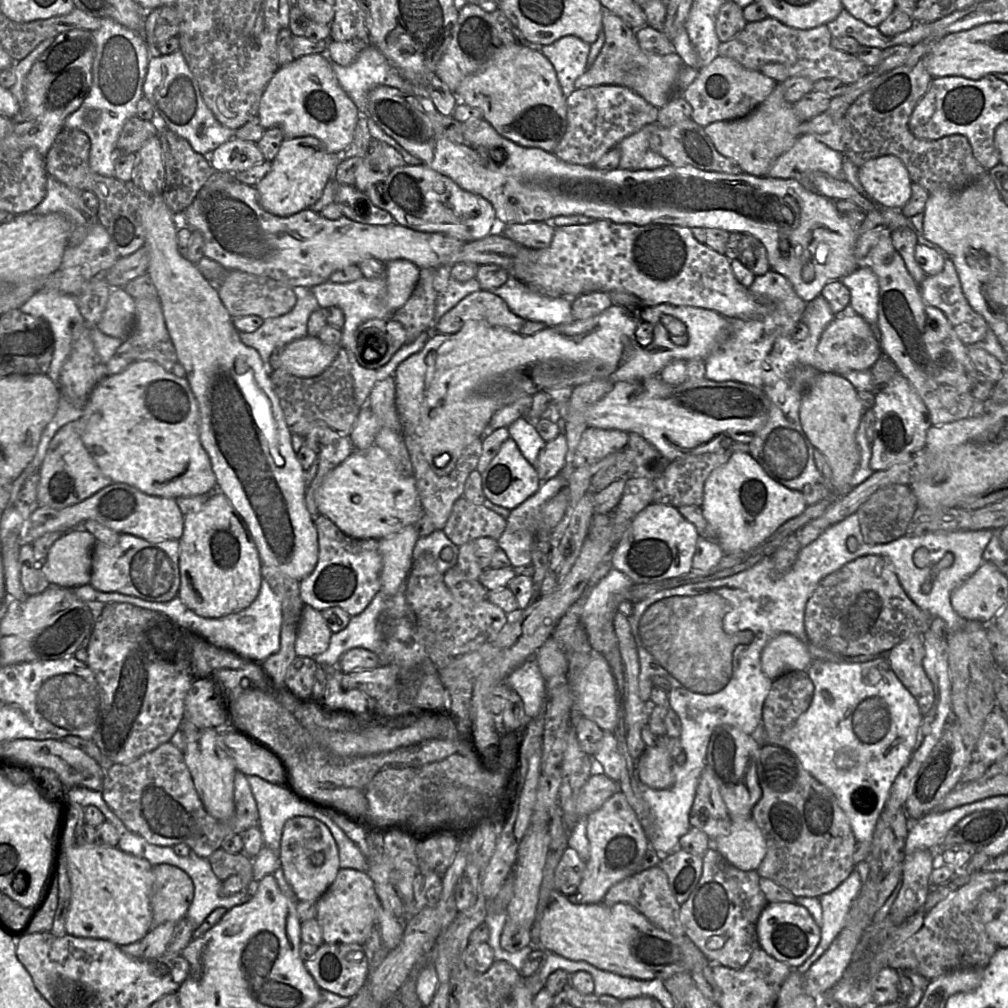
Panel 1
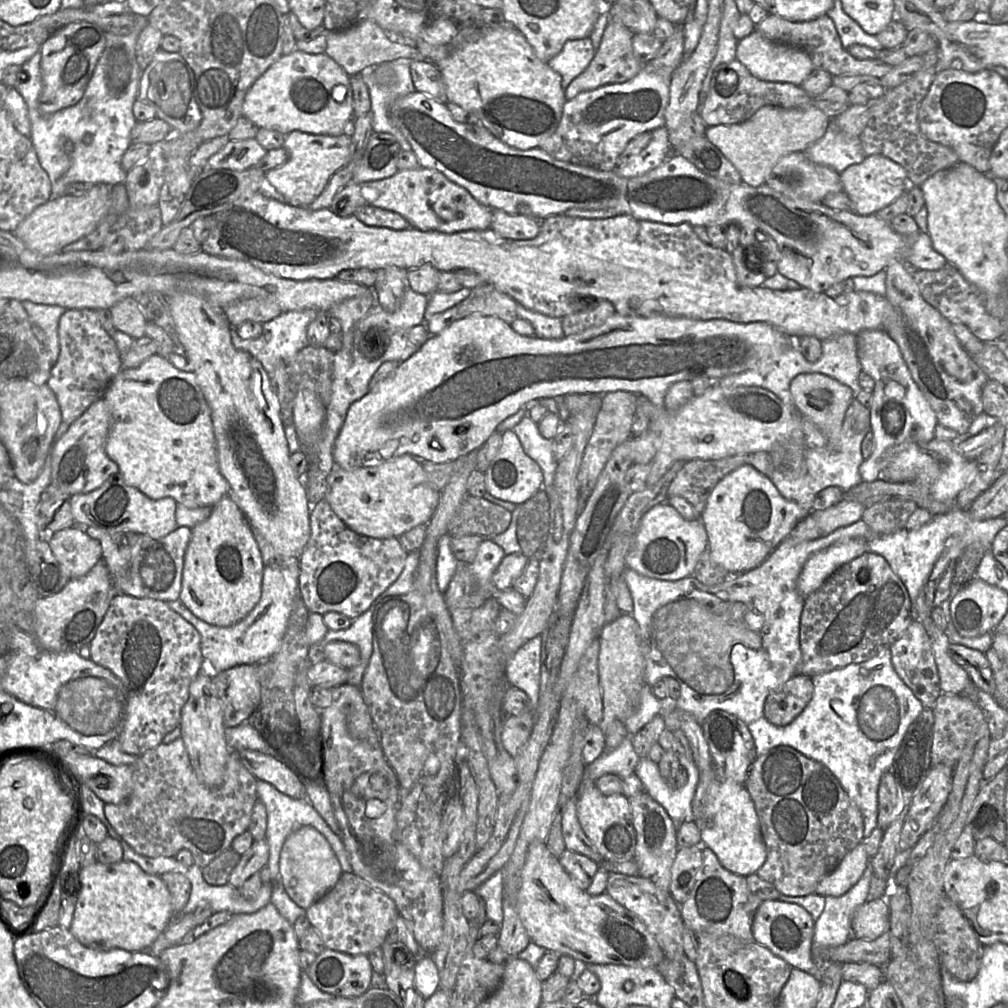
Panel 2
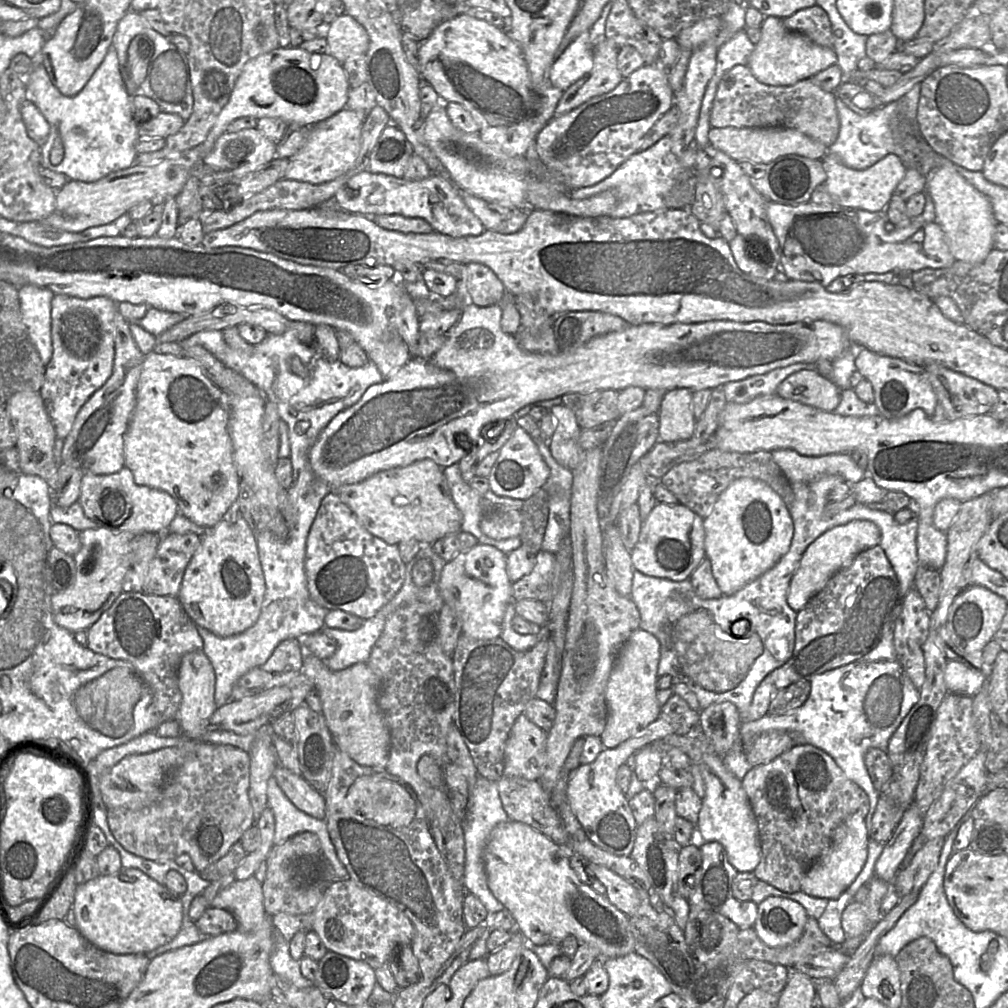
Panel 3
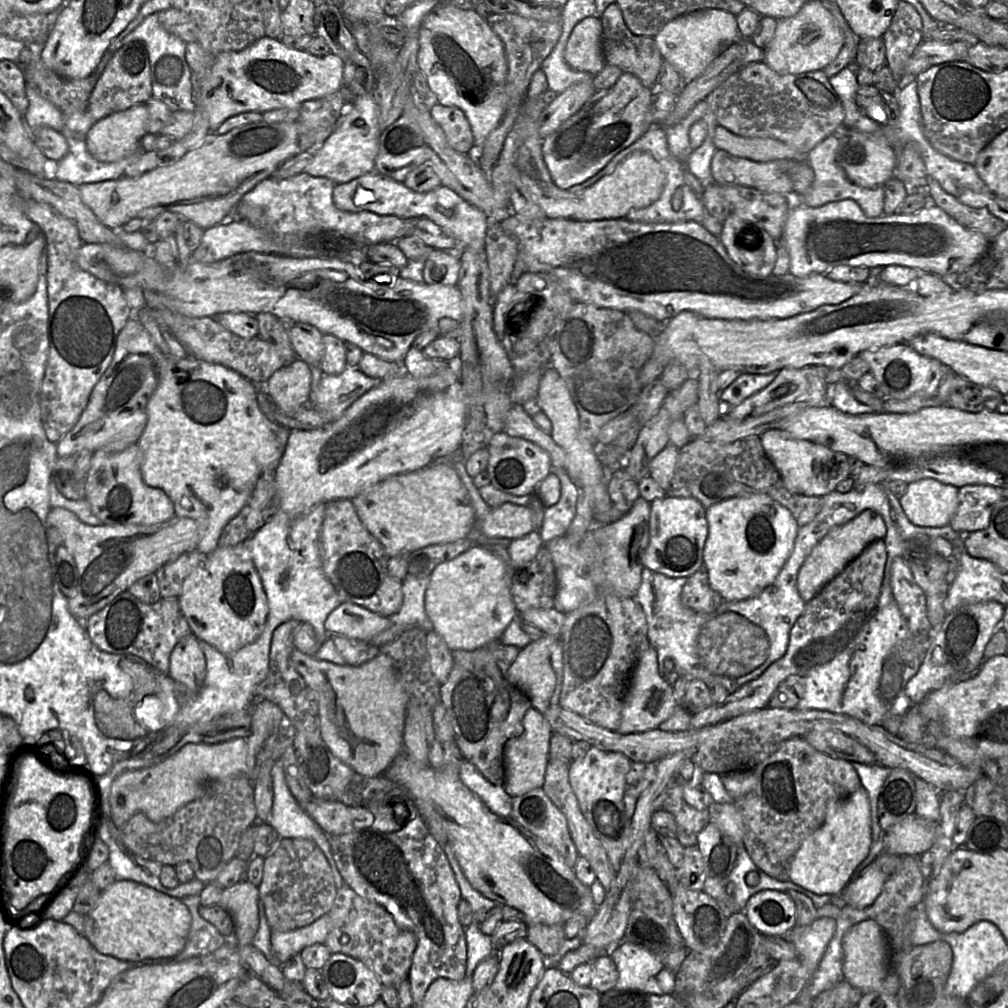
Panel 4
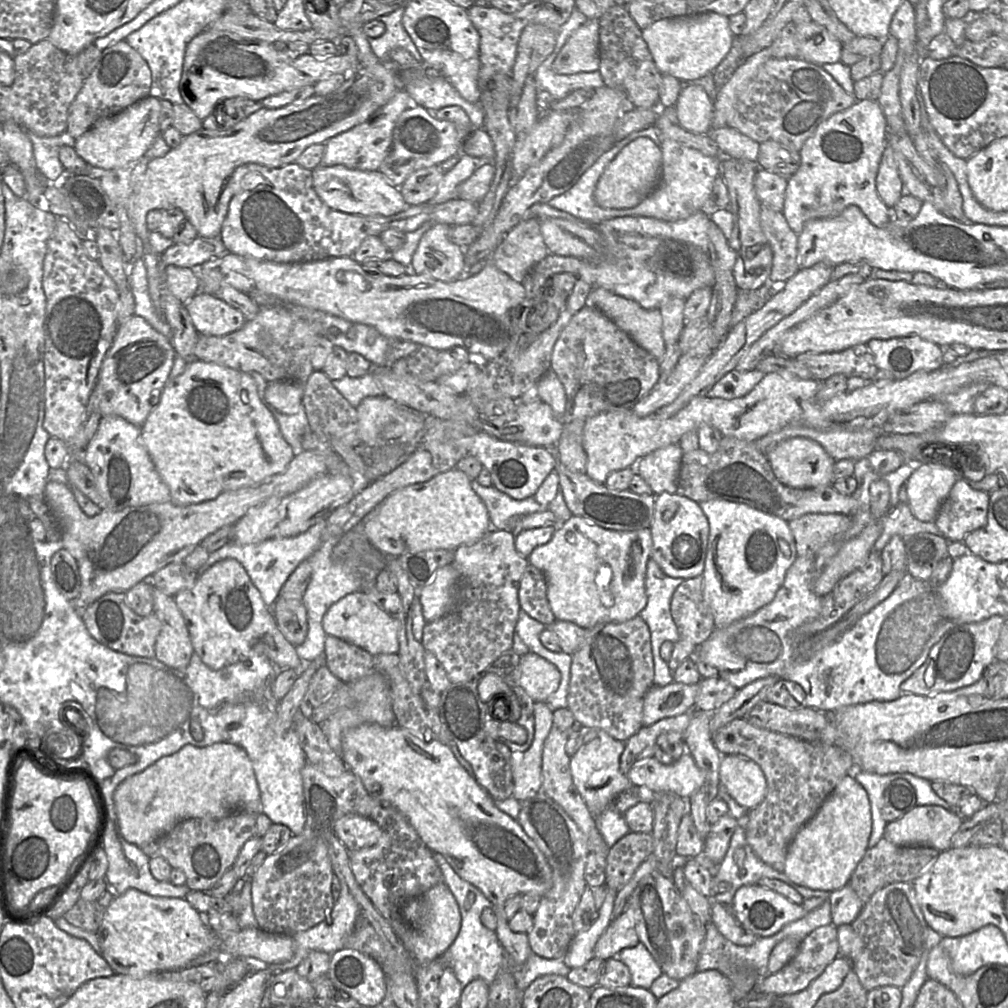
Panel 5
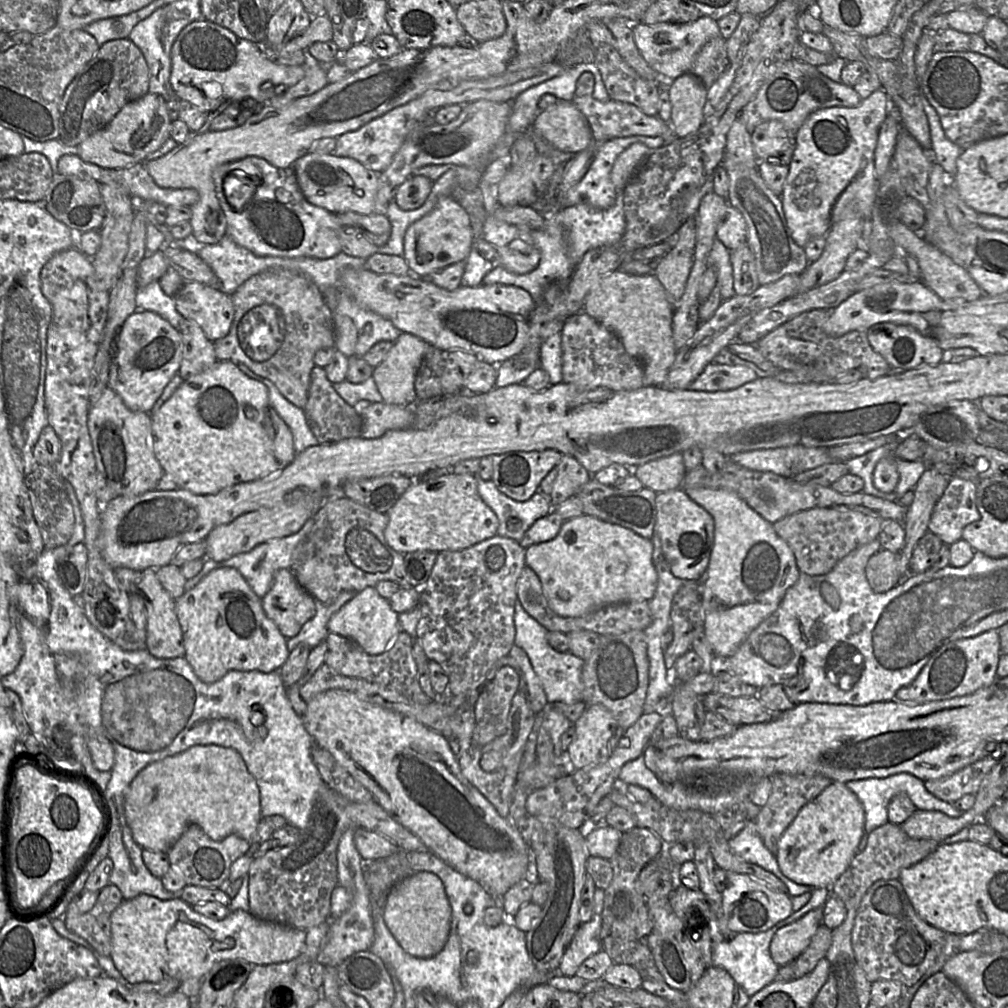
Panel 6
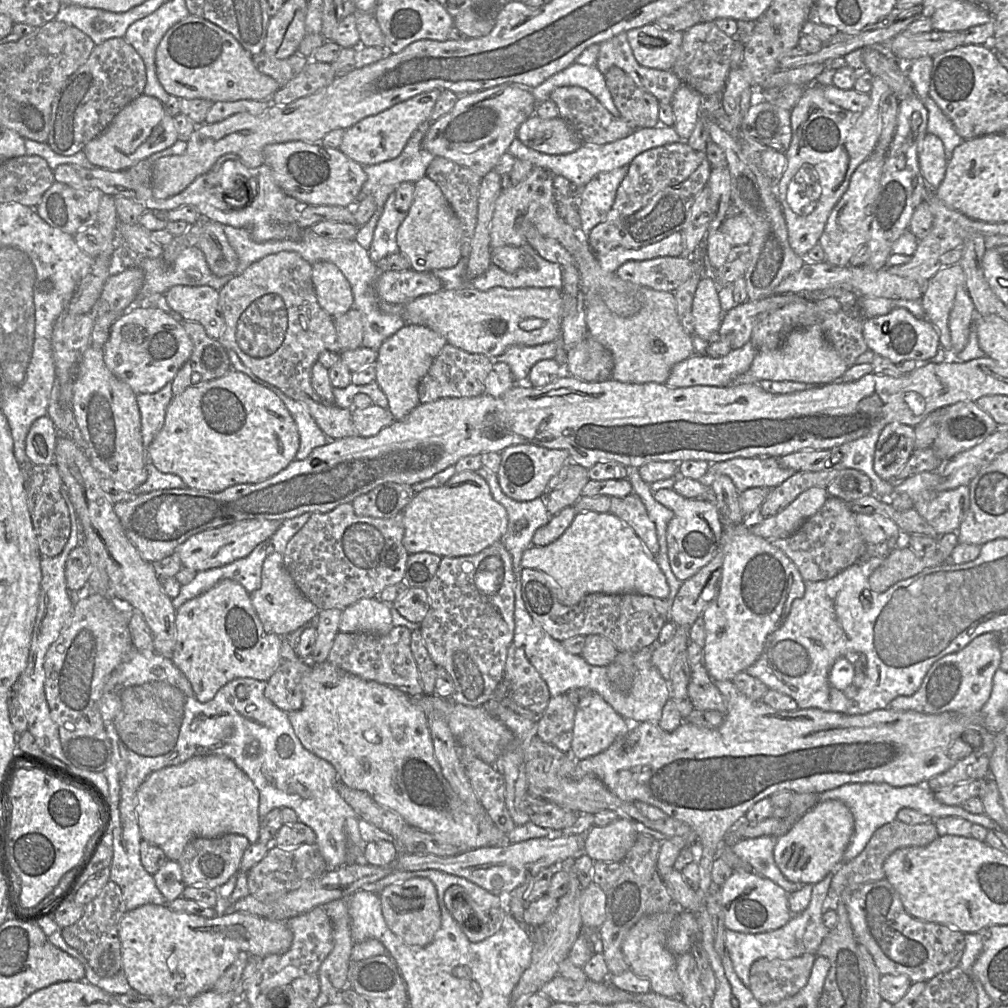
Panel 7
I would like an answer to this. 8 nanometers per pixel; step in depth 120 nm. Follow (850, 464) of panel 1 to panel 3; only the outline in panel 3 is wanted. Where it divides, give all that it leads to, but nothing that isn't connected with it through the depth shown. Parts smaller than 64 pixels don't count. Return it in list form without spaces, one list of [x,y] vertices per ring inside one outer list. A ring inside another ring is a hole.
[[[799,370],[790,374],[778,385],[775,393],[826,412],[834,412],[841,400],[841,389],[812,370]]]

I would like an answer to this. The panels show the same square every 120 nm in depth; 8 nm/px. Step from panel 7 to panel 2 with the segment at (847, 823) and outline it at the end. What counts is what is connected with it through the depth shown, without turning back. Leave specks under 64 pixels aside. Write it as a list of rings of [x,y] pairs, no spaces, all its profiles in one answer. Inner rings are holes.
[[[860,842],[845,855],[830,874],[819,882],[814,893],[823,896],[841,896],[862,876],[870,858]]]

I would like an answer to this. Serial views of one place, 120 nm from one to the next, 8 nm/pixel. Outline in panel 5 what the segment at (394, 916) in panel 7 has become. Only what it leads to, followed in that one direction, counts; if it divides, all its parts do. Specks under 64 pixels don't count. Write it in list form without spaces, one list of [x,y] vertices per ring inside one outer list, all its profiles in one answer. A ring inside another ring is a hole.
[[[443,882],[408,900],[401,908],[400,922],[394,922],[395,933],[418,964],[426,964],[440,958],[456,939],[460,927],[458,904]]]

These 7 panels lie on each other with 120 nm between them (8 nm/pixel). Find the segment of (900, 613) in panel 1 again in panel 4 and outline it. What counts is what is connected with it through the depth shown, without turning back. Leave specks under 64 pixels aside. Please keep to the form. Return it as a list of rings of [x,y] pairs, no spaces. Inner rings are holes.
[[[882,539],[865,548],[806,603],[803,613],[790,631],[785,655],[771,664],[760,677],[730,694],[730,701],[733,702],[726,703],[723,707],[716,707],[716,704],[713,704],[692,714],[690,730],[698,730],[768,707],[773,693],[788,677],[792,675],[805,677],[812,670],[830,662],[843,652],[879,607],[887,557],[886,545]]]

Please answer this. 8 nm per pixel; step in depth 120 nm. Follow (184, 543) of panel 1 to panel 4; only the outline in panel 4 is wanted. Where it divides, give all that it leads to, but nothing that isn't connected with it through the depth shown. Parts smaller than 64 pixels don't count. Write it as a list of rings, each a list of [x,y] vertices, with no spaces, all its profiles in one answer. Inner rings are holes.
[[[243,544],[218,546],[207,555],[205,563],[185,579],[178,597],[181,611],[192,634],[225,655],[230,655],[254,642],[262,633],[268,615],[268,601],[249,549]]]

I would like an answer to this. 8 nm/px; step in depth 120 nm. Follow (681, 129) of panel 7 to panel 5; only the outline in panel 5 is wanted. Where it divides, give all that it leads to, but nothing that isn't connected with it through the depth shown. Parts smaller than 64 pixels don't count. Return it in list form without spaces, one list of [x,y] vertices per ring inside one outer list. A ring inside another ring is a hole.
[[[684,84],[675,104],[679,125],[694,134],[708,134],[713,117],[713,101],[698,85]]]

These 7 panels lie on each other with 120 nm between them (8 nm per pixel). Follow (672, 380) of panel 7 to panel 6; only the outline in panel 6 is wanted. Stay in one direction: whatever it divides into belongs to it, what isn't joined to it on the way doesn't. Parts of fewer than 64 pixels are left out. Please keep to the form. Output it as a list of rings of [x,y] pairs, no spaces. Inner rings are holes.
[[[715,361],[707,364],[686,389],[695,391],[727,391],[760,378],[746,365],[728,365]]]

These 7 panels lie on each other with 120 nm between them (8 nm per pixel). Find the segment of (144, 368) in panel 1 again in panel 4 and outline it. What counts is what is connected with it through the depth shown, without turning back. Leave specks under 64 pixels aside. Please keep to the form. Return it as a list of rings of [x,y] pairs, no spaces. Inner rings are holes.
[[[169,356],[165,361],[158,385],[147,403],[147,424],[137,442],[143,453],[143,462],[141,465],[142,479],[146,485],[160,488],[168,495],[174,505],[176,516],[188,517],[197,523],[199,542],[196,546],[196,550],[206,555],[212,553],[219,546],[218,541],[224,526],[237,515],[248,502],[259,478],[264,473],[275,472],[284,452],[284,448],[277,437],[275,423],[271,418],[267,417],[259,407],[257,401],[257,387],[260,386],[255,385],[238,372],[224,365],[209,363],[189,356],[183,358]]]

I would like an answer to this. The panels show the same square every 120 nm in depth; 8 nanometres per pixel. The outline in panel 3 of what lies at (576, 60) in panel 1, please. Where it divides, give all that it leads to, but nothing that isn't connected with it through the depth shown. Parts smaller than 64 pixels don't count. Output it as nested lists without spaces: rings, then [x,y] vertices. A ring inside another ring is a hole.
[[[582,32],[555,59],[550,69],[552,86],[562,91],[589,73],[593,68],[592,35]]]

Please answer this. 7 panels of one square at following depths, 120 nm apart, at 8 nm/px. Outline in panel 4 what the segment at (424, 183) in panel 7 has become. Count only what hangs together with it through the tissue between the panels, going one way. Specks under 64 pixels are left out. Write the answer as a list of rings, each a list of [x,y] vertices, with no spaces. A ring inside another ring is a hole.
[[[433,249],[424,261],[424,282],[429,285],[457,285],[461,268],[458,252]]]

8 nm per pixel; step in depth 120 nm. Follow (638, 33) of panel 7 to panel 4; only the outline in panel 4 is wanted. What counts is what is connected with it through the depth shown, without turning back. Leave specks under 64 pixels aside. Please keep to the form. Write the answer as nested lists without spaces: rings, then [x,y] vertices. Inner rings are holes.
[[[705,9],[669,21],[654,41],[663,60],[677,69],[682,80],[690,82],[701,76],[722,52],[740,38],[735,15],[719,9]]]

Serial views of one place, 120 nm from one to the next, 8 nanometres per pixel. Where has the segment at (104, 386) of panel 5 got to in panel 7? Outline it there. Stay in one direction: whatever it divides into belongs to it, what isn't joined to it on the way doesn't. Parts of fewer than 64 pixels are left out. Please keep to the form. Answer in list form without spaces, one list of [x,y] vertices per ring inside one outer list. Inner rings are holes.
[[[140,304],[122,312],[114,321],[103,353],[110,372],[137,395],[156,393],[171,383],[192,350],[192,341],[181,323],[160,308]]]

